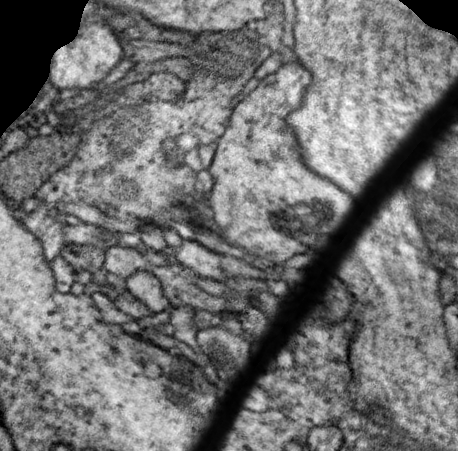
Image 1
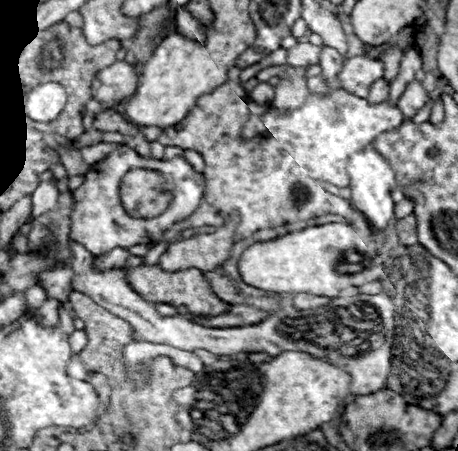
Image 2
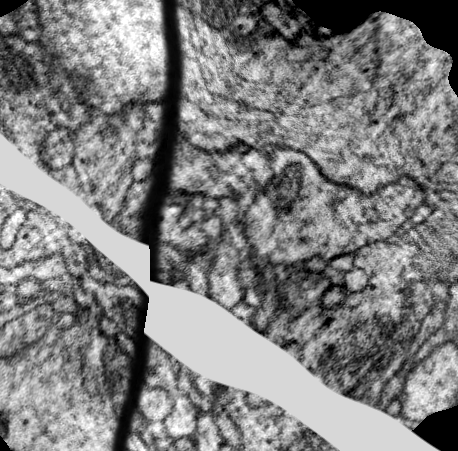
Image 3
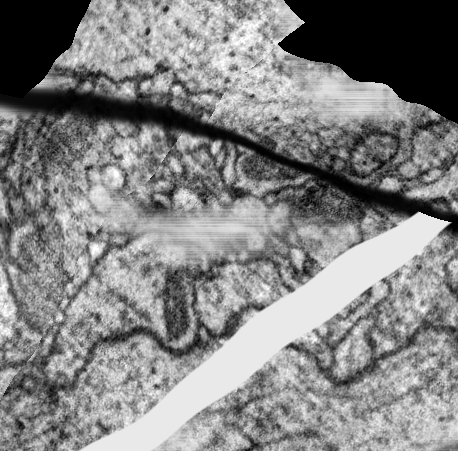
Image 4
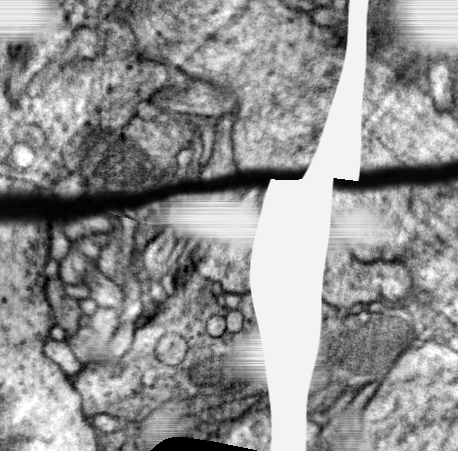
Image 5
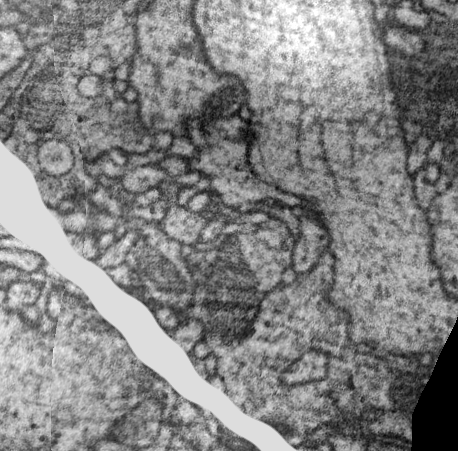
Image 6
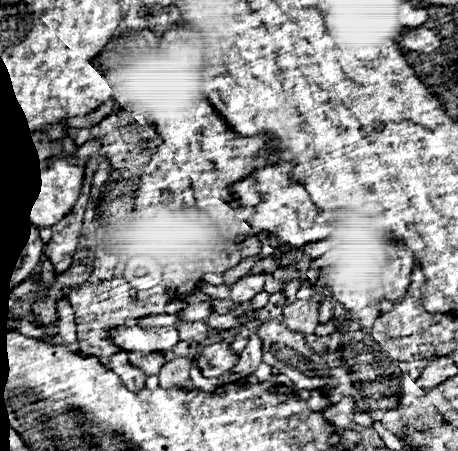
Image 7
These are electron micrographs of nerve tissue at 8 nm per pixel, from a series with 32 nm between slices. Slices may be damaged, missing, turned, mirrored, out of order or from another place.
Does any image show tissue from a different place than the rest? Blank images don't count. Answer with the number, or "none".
2

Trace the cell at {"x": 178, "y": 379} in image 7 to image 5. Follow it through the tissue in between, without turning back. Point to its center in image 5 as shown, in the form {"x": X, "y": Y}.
{"x": 67, "y": 315}

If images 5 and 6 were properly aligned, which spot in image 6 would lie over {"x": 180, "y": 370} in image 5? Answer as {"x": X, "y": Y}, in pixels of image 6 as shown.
{"x": 36, "y": 138}

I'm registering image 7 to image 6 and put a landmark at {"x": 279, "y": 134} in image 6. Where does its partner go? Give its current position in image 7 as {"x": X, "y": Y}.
{"x": 330, "y": 160}

